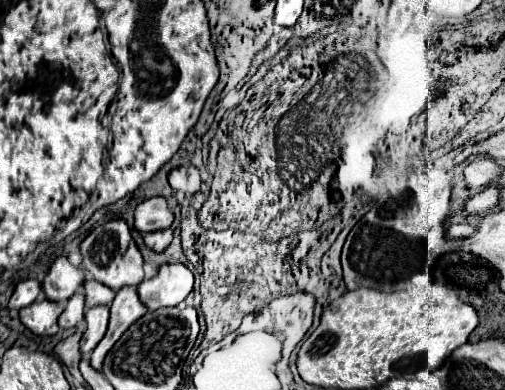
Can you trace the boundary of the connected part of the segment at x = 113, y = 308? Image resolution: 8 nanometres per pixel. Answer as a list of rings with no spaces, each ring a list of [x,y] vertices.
[[[122,287],[118,293],[116,293],[116,299],[112,301],[110,305],[110,325],[108,325],[108,331],[104,335],[104,339],[96,345],[96,349],[92,351],[92,367],[96,371],[102,371],[102,363],[104,363],[104,357],[108,355],[108,351],[112,349],[112,345],[122,337],[122,333],[138,321],[140,315],[144,315],[148,309],[140,303],[138,299],[138,293],[134,287]]]

